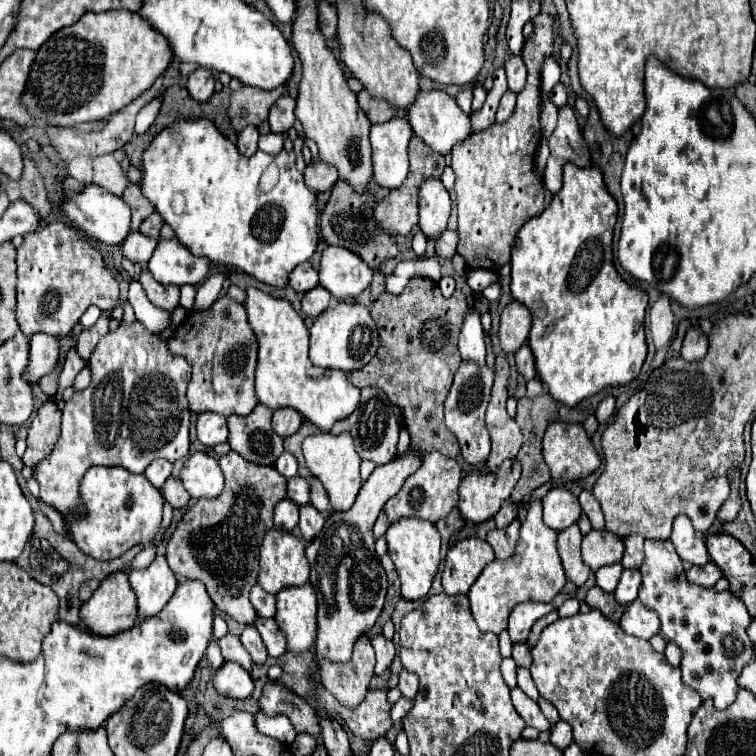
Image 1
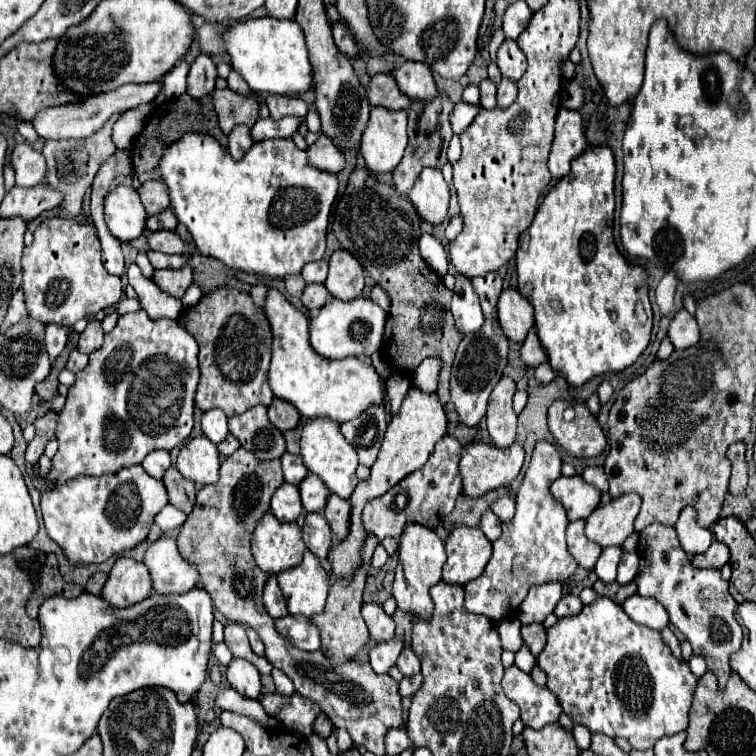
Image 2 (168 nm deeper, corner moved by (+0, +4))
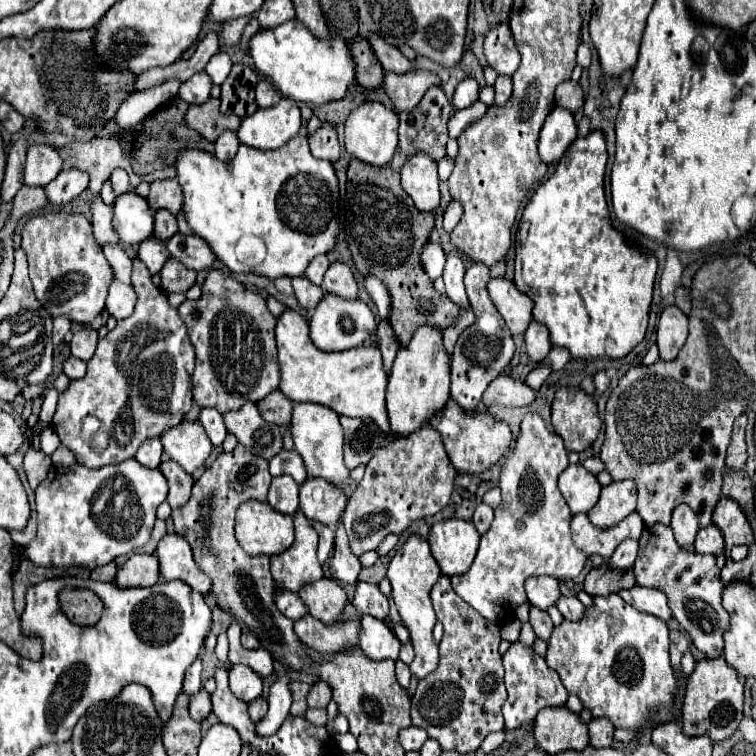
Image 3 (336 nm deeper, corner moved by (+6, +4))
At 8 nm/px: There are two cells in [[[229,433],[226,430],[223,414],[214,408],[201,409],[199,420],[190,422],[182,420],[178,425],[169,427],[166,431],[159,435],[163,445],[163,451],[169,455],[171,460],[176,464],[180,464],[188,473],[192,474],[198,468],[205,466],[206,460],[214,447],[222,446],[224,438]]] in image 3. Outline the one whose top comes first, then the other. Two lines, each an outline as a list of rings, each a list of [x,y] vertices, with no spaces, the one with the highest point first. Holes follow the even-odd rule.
[[[214,408],[201,409],[199,423],[201,423],[202,427],[206,430],[212,445],[214,447],[222,446],[224,438],[229,433],[224,424],[223,414]]]
[[[182,420],[178,425],[162,432],[159,438],[163,451],[190,474],[205,466],[213,450],[212,442],[199,420]]]

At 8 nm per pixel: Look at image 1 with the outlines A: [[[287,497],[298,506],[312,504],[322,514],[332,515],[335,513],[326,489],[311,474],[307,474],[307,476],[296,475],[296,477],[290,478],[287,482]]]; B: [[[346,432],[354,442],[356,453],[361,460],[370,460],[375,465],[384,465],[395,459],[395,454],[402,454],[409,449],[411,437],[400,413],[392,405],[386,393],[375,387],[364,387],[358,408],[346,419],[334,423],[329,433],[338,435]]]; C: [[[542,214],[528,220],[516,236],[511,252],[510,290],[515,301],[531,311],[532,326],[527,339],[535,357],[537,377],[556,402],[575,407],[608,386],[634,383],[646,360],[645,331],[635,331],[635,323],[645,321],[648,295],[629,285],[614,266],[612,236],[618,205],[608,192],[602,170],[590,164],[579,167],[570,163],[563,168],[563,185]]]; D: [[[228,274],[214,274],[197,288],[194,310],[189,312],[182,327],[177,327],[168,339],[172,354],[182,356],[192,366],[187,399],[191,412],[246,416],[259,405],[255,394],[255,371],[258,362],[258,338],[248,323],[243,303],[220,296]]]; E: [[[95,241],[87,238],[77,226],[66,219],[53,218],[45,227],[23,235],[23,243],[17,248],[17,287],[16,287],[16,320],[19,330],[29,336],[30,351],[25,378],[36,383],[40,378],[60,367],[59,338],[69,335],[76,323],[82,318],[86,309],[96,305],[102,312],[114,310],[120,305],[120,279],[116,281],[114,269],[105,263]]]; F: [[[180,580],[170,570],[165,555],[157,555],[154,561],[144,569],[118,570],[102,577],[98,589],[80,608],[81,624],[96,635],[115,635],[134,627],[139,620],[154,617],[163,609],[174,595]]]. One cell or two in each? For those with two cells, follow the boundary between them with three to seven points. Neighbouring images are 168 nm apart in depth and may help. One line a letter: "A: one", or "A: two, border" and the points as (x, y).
A: two, border (307, 476), (306, 480), (310, 486), (311, 503)
B: two, border (401, 420), (396, 443), (397, 453)
C: one
D: two, border (219, 295), (209, 307), (193, 310)
E: two, border (29, 336), (34, 332), (41, 331), (58, 338)
F: two, border (129, 572), (128, 579), (136, 597), (138, 620)

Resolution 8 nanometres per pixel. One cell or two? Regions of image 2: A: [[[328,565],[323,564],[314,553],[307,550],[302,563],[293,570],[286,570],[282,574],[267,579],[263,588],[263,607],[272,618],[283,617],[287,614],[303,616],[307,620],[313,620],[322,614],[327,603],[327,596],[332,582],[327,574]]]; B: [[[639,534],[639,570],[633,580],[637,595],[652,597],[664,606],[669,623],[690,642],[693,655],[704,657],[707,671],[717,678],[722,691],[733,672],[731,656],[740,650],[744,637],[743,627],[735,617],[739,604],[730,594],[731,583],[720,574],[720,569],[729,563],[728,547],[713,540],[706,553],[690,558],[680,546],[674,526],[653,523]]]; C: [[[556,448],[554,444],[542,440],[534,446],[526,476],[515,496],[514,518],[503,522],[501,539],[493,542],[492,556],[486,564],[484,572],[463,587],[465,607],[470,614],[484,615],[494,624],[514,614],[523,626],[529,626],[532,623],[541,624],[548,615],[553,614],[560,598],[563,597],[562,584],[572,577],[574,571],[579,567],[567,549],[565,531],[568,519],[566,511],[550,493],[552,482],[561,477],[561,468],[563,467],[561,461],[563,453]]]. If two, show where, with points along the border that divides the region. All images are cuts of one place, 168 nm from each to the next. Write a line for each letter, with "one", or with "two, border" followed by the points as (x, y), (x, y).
A: two, border (276, 576), (276, 582), (288, 613)
B: two, border (691, 558), (691, 563), (698, 568), (709, 567), (719, 570)
C: two, border (561, 584), (558, 581), (552, 581), (533, 585), (528, 590), (515, 613)

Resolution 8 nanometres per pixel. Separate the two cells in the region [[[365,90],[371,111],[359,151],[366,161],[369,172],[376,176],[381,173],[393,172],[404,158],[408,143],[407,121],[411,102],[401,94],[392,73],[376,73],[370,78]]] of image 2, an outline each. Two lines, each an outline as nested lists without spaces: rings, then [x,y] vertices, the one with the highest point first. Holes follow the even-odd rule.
[[[376,73],[365,87],[371,107],[385,107],[390,110],[409,110],[411,102],[399,90],[392,73]]]
[[[371,107],[359,151],[369,172],[375,176],[393,172],[404,158],[408,143],[407,121],[406,109]]]

